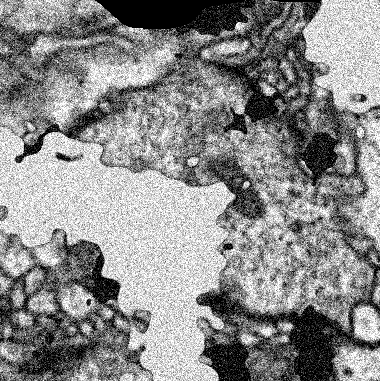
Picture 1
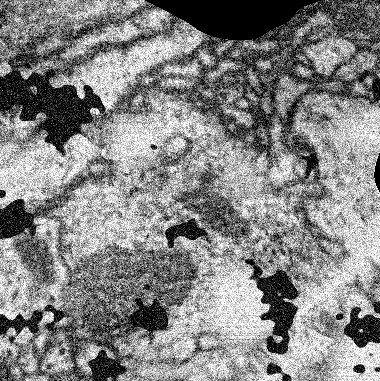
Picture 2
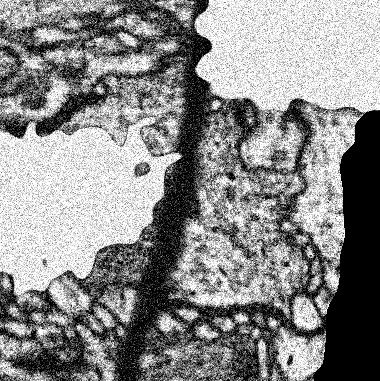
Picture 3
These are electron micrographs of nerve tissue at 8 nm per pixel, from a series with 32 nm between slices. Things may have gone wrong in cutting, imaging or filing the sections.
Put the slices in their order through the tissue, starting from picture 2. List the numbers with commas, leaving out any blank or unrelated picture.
2, 1, 3

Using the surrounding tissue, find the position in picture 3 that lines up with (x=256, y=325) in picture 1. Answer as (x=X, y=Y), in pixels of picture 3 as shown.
(x=213, y=320)

